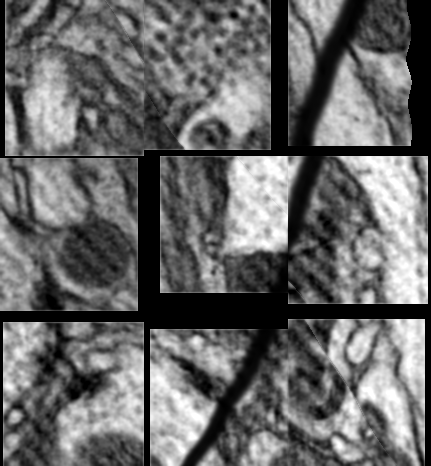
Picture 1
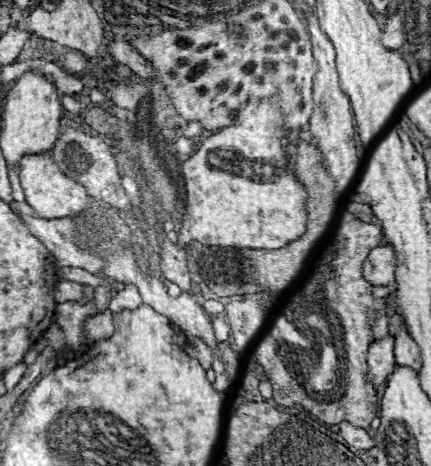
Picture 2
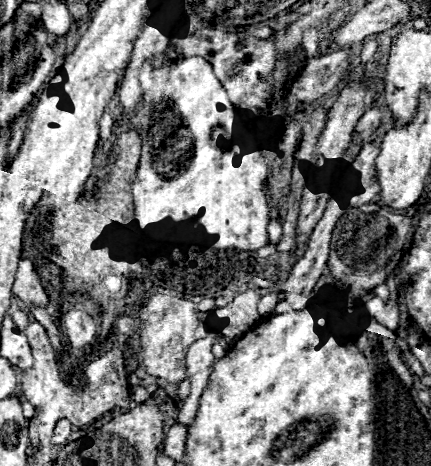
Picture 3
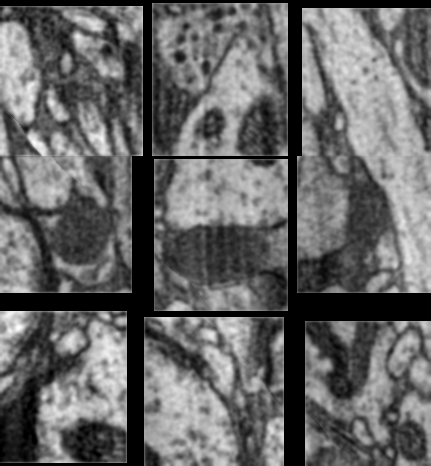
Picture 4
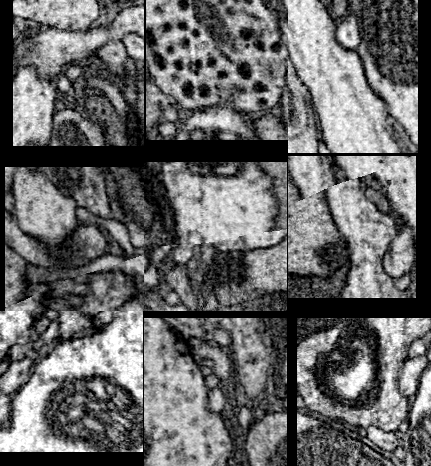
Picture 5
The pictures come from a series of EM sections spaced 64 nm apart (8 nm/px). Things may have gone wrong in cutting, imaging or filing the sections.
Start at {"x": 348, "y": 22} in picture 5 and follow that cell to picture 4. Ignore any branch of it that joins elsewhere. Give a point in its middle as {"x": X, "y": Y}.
{"x": 390, "y": 13}

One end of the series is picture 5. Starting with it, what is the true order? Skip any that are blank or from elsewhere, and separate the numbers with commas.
5, 2, 1, 4, 3

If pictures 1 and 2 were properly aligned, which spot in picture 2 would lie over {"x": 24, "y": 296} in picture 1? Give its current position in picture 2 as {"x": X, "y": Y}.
{"x": 31, "y": 270}

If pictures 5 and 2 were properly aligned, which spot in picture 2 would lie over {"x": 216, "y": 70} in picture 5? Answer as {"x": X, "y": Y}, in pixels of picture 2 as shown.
{"x": 246, "y": 92}

